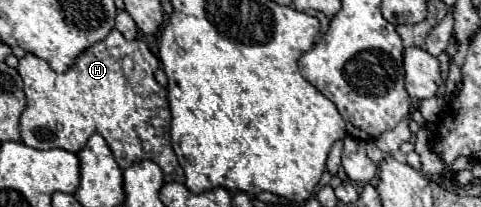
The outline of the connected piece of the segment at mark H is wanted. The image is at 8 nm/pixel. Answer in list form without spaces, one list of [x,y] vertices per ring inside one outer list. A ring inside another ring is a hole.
[[[111,30],[109,36],[95,46],[87,48],[77,62],[63,74],[57,74],[49,68],[49,64],[35,54],[27,54],[19,60],[19,74],[25,84],[27,108],[21,114],[21,140],[39,150],[63,148],[69,152],[81,152],[91,134],[101,134],[109,144],[117,164],[125,170],[141,160],[153,160],[163,170],[165,182],[185,182],[183,168],[177,162],[177,156],[171,148],[169,136],[169,102],[165,98],[165,88],[157,84],[155,70],[159,68],[159,60],[151,54],[143,40],[125,40],[119,30]]]

